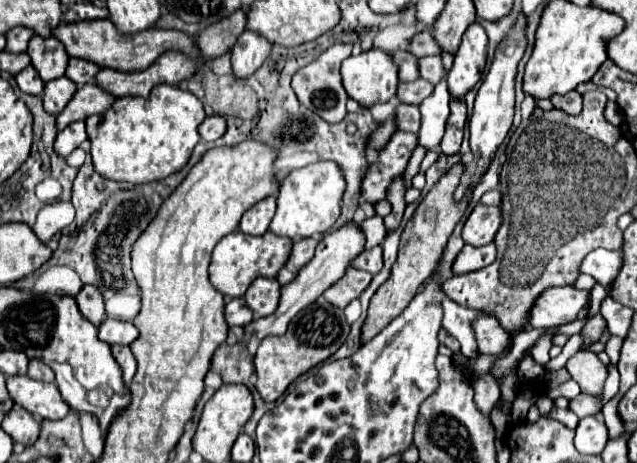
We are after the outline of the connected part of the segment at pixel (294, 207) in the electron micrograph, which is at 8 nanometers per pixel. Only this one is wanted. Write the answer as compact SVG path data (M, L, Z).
M321 160L297 170L291 170L279 186L277 212L271 220L269 230L277 236L287 236L291 240L321 236L333 228L341 216L341 198L345 192L345 178L337 162Z

